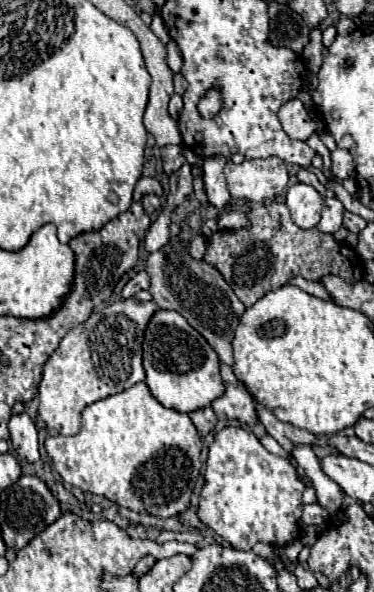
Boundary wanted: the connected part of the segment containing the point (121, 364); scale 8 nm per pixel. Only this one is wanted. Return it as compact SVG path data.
M119 299L115 303L105 305L103 309L97 309L91 313L91 317L85 323L79 323L73 327L55 353L49 357L49 361L43 367L43 379L39 383L39 417L47 423L49 429L61 433L61 435L77 435L81 425L81 411L109 395L121 393L129 387L133 387L139 381L145 381L145 369L143 369L143 337L145 327L149 319L159 311L157 303L153 301L137 301L137 299Z

